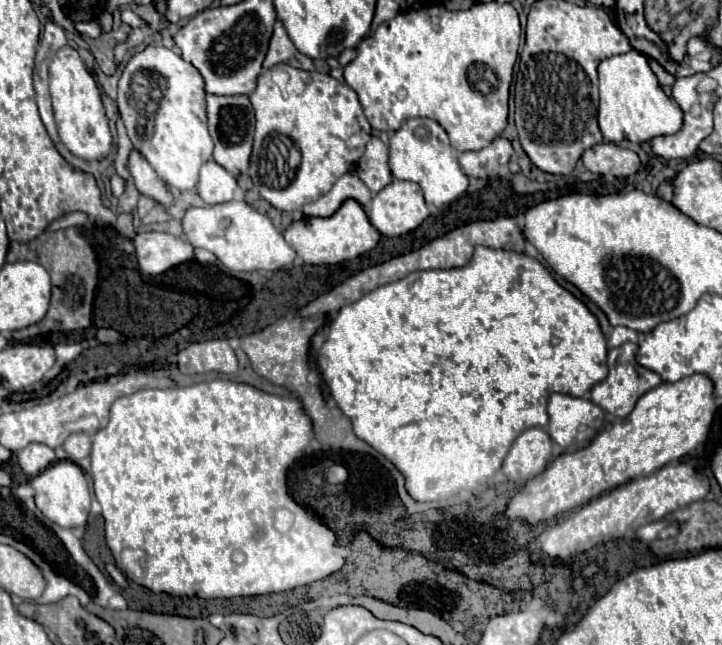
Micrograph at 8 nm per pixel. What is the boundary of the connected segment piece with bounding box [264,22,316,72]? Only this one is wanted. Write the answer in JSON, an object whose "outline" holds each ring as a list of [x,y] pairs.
{"outline":[[[276,22],[276,26],[274,26],[270,48],[268,48],[268,54],[266,54],[266,60],[264,60],[264,70],[276,66],[278,62],[288,62],[294,68],[308,70],[308,72],[316,70],[314,62],[294,48],[292,40],[288,38],[288,34],[286,34],[286,30],[280,22]]]}

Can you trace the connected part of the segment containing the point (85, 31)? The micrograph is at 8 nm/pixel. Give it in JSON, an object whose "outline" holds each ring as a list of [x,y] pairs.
{"outline":[[[97,19],[88,22],[74,23],[74,25],[78,32],[89,38],[97,38],[102,34],[101,27]]]}

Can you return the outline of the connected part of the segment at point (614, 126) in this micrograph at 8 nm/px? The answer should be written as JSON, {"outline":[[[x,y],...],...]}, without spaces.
{"outline":[[[630,50],[628,54],[612,56],[600,62],[600,108],[598,124],[606,142],[620,144],[622,140],[630,142],[650,142],[656,136],[676,134],[684,124],[684,112],[680,106],[664,94],[656,74],[648,66],[648,58],[642,52]]]}

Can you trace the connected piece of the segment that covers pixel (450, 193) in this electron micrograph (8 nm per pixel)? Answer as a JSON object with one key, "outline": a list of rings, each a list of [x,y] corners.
{"outline":[[[412,118],[402,124],[390,138],[390,170],[392,181],[404,180],[420,184],[424,200],[434,206],[444,206],[456,200],[468,188],[468,176],[462,172],[458,158],[450,146],[446,130],[428,118]]]}

